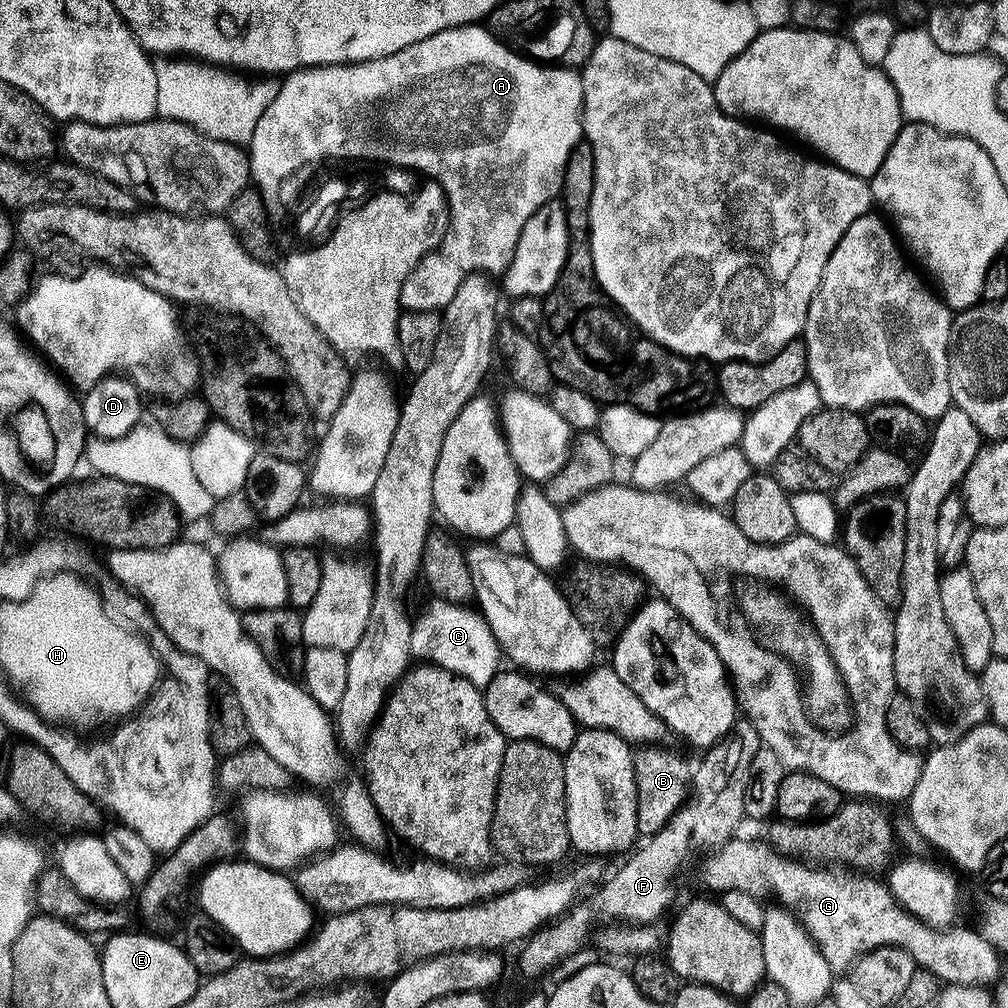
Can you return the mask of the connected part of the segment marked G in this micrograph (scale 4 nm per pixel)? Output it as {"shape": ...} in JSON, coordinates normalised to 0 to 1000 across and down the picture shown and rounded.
{"shape":[[[726,831],[721,837],[707,844],[698,854],[698,862],[694,869],[702,881],[707,881],[711,887],[717,887],[724,883],[753,887],[752,885],[767,885],[773,896],[782,902],[797,918],[803,931],[817,948],[826,965],[844,961],[845,957],[859,944],[865,944],[868,940],[894,940],[899,947],[909,955],[910,961],[926,964],[931,971],[937,972],[938,977],[953,976],[954,978],[987,977],[993,971],[992,952],[993,945],[978,935],[971,924],[962,925],[958,921],[947,920],[945,923],[930,923],[914,917],[903,905],[897,904],[890,897],[881,883],[880,876],[871,874],[861,867],[838,867],[833,863],[814,863],[810,859],[803,859],[798,855],[784,853],[774,848],[769,841],[761,836],[749,837],[746,833],[732,833]]]}

